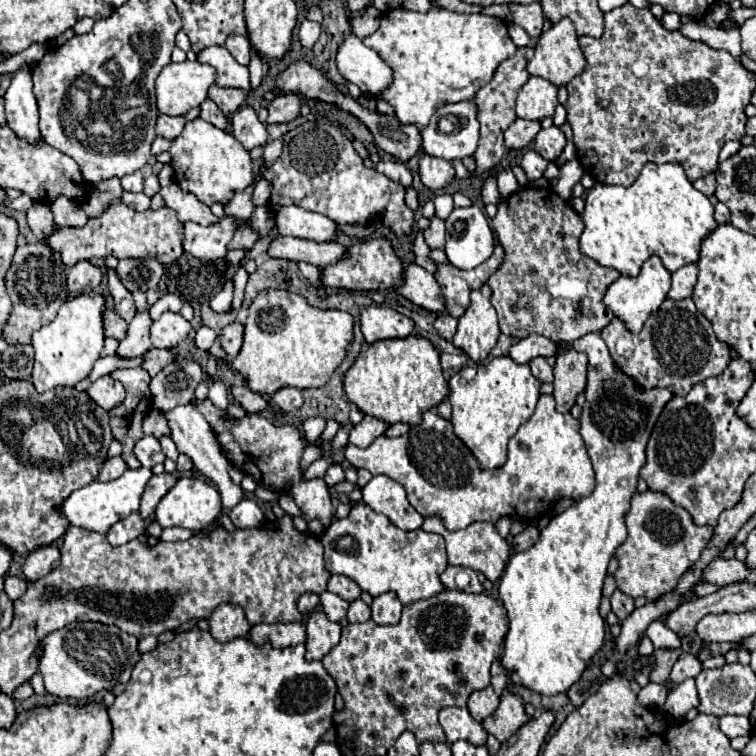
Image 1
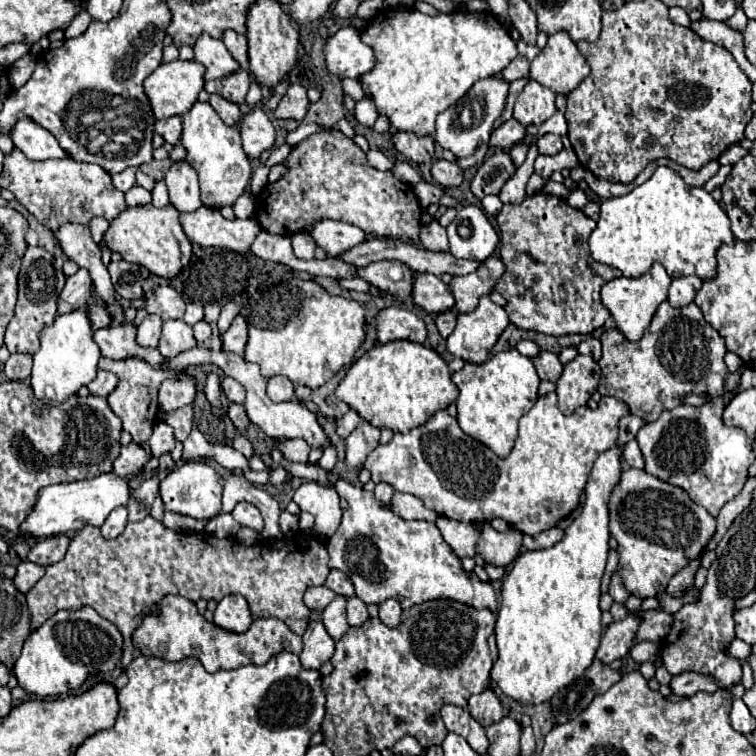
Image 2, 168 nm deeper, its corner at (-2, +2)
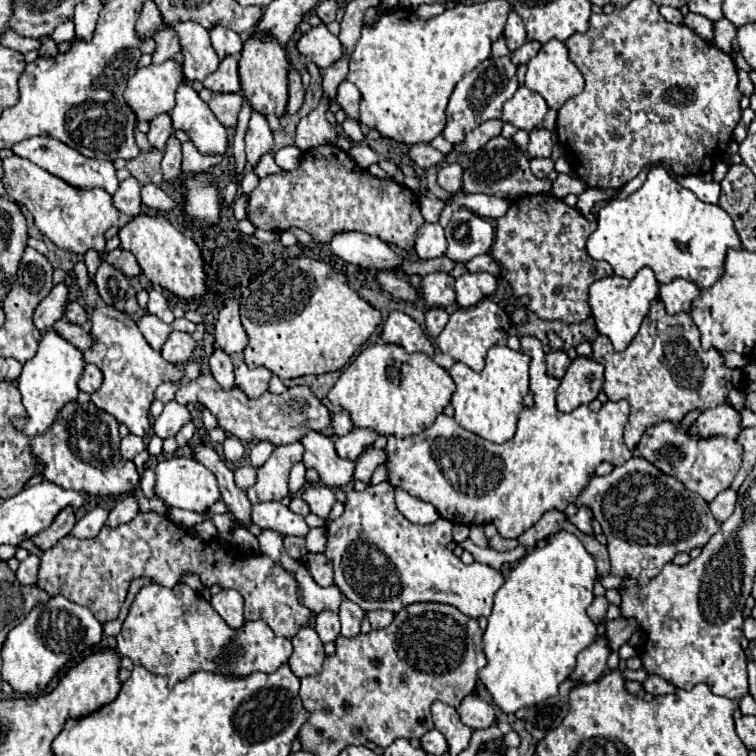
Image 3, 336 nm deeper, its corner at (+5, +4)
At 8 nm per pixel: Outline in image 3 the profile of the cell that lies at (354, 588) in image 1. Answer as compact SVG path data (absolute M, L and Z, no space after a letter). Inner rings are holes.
M306 554L304 564L310 570L312 578L320 586L332 586L334 584L334 580L332 580L332 562L324 554Z

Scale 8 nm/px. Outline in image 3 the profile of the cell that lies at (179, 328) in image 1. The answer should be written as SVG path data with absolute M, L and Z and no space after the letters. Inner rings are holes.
M172 330L162 346L162 356L166 362L172 362L172 364L186 364L194 352L194 346L196 342L192 340L190 334Z

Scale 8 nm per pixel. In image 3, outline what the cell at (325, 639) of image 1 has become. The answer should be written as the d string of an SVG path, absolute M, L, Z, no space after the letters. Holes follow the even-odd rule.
M302 626L300 632L292 638L292 644L294 644L294 652L288 660L292 672L298 678L318 674L326 656L316 630L312 626Z

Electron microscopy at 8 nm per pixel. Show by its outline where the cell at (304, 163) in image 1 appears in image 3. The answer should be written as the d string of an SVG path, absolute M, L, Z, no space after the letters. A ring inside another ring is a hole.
M322 144L300 156L298 168L266 176L248 196L248 220L262 230L306 230L314 242L328 242L332 232L358 230L402 250L414 246L414 232L424 224L416 194L396 180L374 178L336 144Z

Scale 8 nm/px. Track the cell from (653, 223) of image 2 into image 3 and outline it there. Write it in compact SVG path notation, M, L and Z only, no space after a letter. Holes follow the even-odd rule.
M662 166L650 168L646 182L634 194L606 202L598 212L598 228L586 242L588 256L594 260L606 260L616 276L630 280L644 266L648 266L654 270L660 284L672 278L686 278L692 280L700 290L710 288L722 276L724 256L728 248L742 248L732 218L720 206L706 204L692 190L680 186Z

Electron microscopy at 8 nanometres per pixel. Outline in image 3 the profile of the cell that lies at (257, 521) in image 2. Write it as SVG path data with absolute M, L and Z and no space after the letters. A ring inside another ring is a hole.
M280 502L252 504L252 522L260 528L278 530L282 536L305 537L308 534L308 526L304 518L290 512Z

